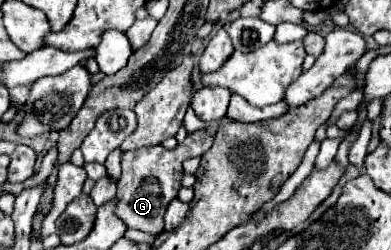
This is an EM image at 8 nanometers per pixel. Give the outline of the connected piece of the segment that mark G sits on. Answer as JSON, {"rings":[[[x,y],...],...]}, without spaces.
{"rings":[[[196,130],[186,136],[182,144],[174,150],[166,150],[164,146],[148,146],[140,150],[130,150],[122,154],[122,178],[118,182],[118,208],[116,214],[128,228],[136,228],[148,234],[162,232],[164,212],[168,204],[178,196],[180,180],[184,176],[182,162],[186,158],[196,158],[208,152],[212,146],[212,136],[206,130]]]}

